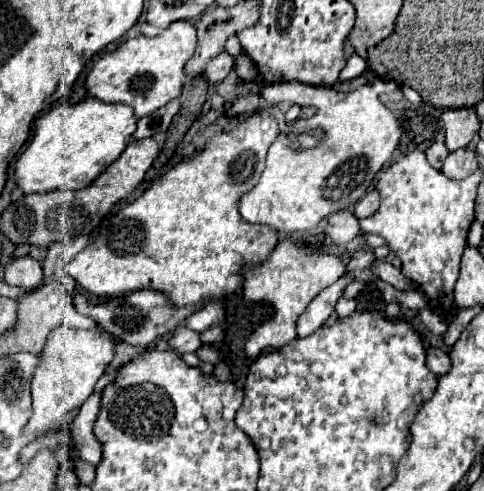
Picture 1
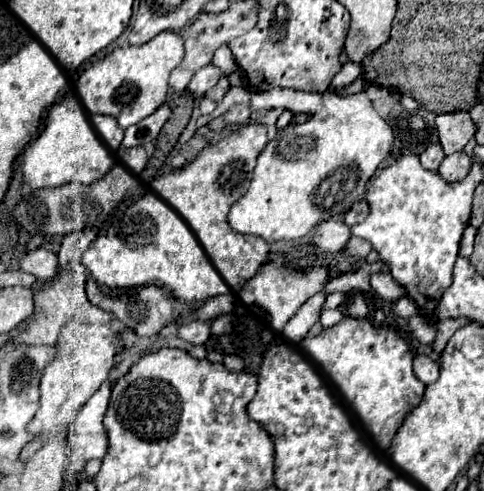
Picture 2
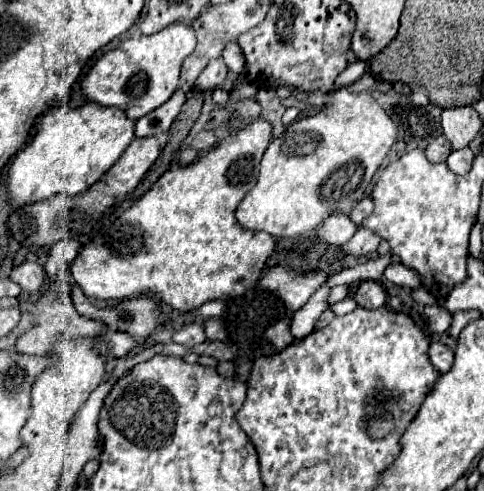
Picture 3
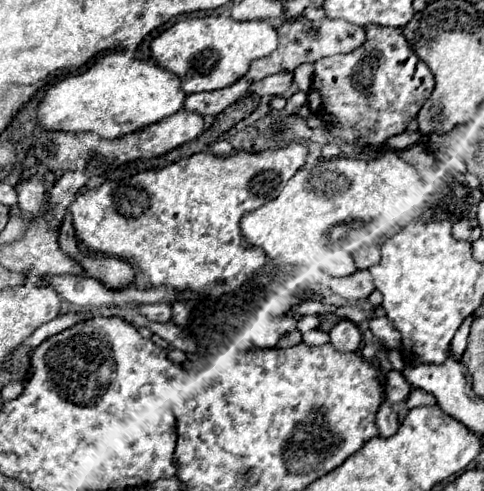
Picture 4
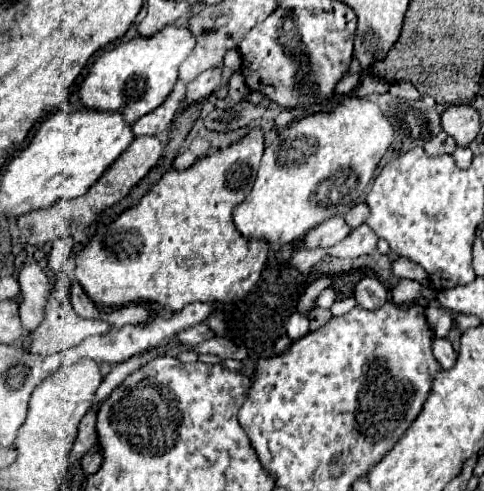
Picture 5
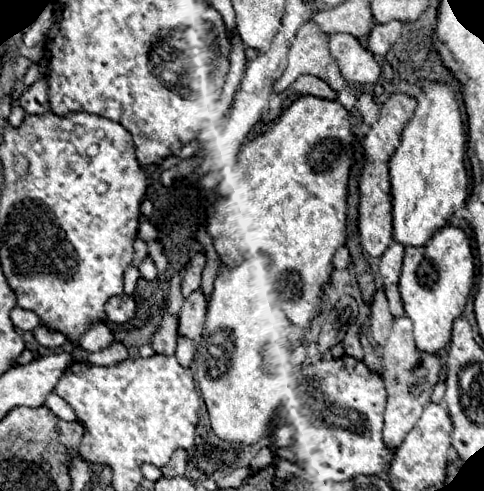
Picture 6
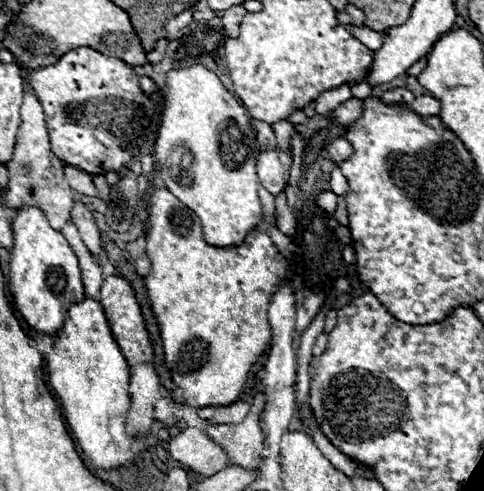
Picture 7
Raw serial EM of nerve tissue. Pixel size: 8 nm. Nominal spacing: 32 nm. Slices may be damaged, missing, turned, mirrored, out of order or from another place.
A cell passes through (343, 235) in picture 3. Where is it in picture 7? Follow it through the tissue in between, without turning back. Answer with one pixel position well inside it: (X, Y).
(271, 173)

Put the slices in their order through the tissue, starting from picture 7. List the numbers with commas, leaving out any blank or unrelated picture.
7, 6, 5, 4, 3, 2, 1

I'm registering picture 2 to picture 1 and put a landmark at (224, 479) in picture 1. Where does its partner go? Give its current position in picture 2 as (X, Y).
(233, 472)

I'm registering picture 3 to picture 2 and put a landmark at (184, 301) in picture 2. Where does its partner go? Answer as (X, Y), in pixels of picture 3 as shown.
(176, 307)

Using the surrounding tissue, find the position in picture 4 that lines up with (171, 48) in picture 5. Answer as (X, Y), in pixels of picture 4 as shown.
(252, 41)

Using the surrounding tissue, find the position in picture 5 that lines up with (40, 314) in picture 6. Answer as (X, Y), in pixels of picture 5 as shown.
(431, 345)

